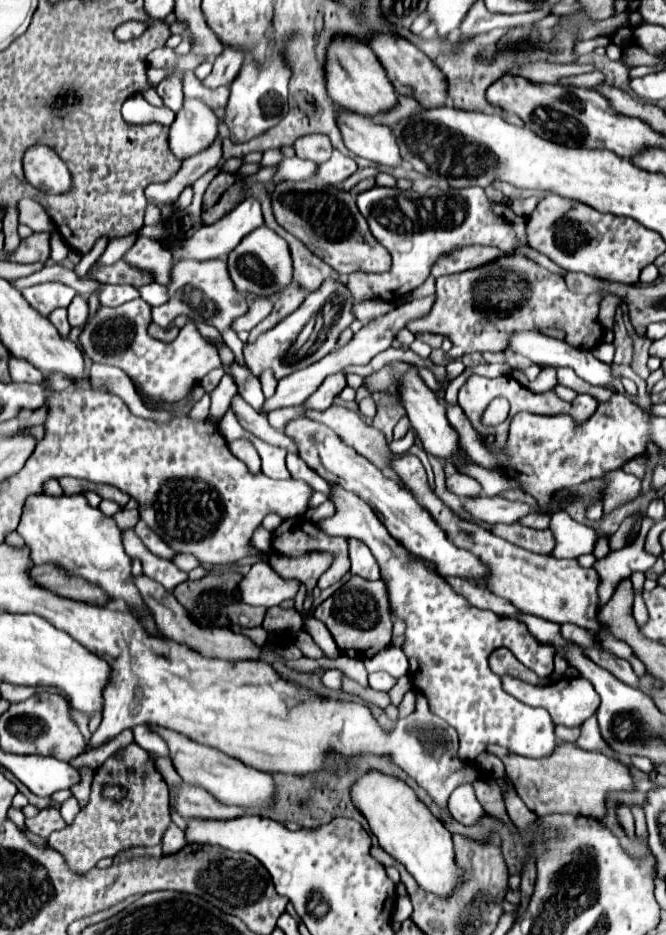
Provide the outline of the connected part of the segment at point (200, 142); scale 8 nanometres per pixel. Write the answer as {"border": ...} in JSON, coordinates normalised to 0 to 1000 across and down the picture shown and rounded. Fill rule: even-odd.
{"border":[[[276,107],[276,116],[255,135],[252,156],[264,171],[279,171],[309,160],[330,143],[330,126],[300,107]]]}

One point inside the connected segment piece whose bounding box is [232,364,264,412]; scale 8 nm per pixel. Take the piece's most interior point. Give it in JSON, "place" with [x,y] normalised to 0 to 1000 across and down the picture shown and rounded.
{"place":[372,413]}

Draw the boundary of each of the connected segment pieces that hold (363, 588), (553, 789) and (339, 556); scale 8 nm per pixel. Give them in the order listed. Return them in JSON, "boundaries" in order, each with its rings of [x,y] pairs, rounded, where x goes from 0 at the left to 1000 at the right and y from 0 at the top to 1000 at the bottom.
{"boundaries":[[[[529,616],[511,631],[505,631],[492,642],[486,642],[471,652],[471,659],[489,667],[511,697],[526,704],[538,706],[559,704],[565,697],[571,697],[586,689],[589,659],[586,659],[580,625],[574,620],[556,622],[544,620],[541,616]]],[[[856,794],[841,796],[829,804],[829,809],[808,813],[769,806],[748,798],[733,802],[742,804],[757,815],[778,851],[808,873],[826,868],[862,868],[886,875],[907,875],[913,847],[952,847],[955,834],[940,817],[898,804],[880,804]]],[[[447,552],[441,554],[429,554],[423,558],[420,565],[411,567],[411,578],[408,578],[408,586],[414,593],[423,595],[453,595],[462,590],[495,590],[502,595],[495,607],[477,618],[477,629],[492,629],[502,622],[508,622],[523,610],[526,610],[526,599],[523,599],[523,575],[517,573],[492,573],[489,569],[483,569],[474,560],[450,556]]]]}

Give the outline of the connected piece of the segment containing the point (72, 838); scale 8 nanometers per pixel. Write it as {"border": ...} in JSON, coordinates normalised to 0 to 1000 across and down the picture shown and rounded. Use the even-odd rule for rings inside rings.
{"border":[[[198,794],[186,802],[171,804],[141,826],[132,860],[114,871],[105,883],[93,886],[90,890],[78,890],[72,903],[75,907],[93,911],[102,928],[111,930],[111,935],[129,935],[153,918],[171,918],[177,911],[186,911],[201,905],[240,903],[252,879],[252,841],[243,828],[237,826],[228,809]],[[156,839],[177,839],[189,843],[189,851],[183,856],[159,856],[159,851],[153,851]]]}

